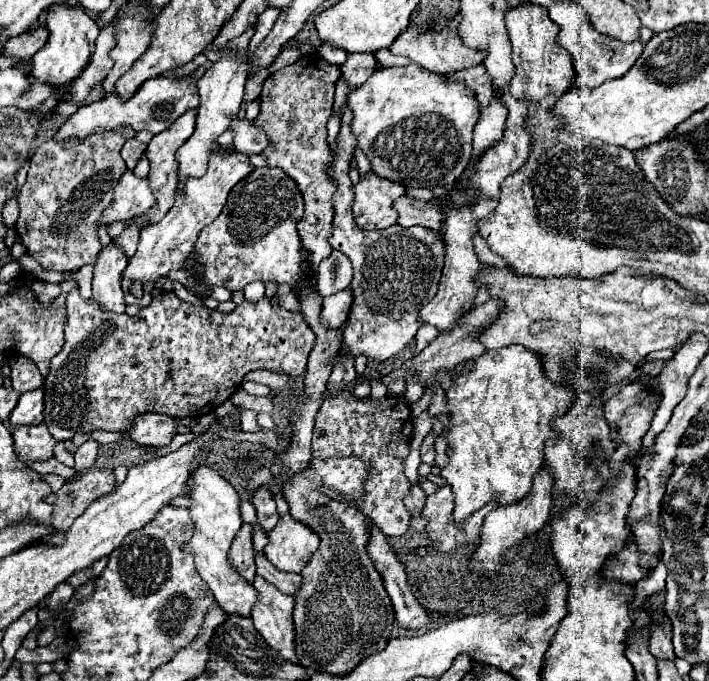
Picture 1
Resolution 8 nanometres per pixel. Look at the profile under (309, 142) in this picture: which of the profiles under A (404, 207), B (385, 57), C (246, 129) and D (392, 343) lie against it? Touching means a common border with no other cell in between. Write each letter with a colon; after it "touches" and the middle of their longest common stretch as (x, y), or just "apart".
A: apart
B: apart
C: touches (265, 135)
D: touches (333, 202)

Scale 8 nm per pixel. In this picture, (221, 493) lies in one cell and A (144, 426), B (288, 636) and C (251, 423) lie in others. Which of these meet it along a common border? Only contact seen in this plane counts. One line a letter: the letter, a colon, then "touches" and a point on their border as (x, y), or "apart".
A: apart
B: touches (256, 599)
C: apart

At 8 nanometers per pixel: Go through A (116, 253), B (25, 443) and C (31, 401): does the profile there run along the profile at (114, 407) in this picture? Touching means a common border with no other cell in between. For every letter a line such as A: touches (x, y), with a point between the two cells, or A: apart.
A: touches (105, 309)
B: touches (51, 433)
C: touches (43, 404)

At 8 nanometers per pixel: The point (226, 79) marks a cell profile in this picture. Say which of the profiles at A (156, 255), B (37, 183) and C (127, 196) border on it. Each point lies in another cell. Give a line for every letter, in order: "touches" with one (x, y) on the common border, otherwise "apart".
A: touches (194, 177)
B: apart
C: apart

